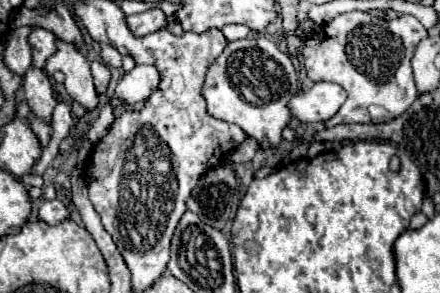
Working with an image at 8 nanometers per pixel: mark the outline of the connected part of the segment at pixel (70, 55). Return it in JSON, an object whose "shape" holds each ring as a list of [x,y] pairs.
{"shape":[[[57,39],[57,51],[47,59],[43,71],[49,77],[53,77],[55,71],[61,71],[65,75],[65,89],[75,101],[89,111],[99,107],[99,95],[93,85],[87,57],[73,43]]]}

